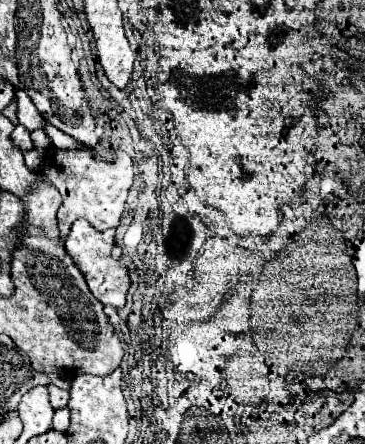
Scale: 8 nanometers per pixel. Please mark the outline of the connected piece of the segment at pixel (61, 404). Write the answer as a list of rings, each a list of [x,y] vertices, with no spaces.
[[[48,385],[50,391],[50,403],[54,409],[64,409],[68,403],[68,391],[60,391],[56,385]]]

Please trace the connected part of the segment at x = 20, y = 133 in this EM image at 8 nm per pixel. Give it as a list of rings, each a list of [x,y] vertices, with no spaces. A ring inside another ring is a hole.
[[[18,125],[18,127],[14,129],[14,133],[12,133],[12,141],[14,141],[22,151],[30,151],[30,149],[34,149],[32,139],[30,139],[30,131],[28,131],[26,127],[22,127],[22,125]]]

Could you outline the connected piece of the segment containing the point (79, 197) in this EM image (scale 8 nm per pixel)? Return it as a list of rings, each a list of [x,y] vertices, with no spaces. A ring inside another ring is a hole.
[[[84,149],[72,151],[72,155],[68,157],[68,167],[66,165],[58,167],[54,161],[50,161],[46,179],[48,179],[48,183],[56,185],[56,189],[64,197],[64,203],[58,211],[58,227],[60,227],[60,233],[64,235],[64,239],[68,237],[70,225],[76,219],[88,219],[92,223],[92,227],[98,231],[118,227],[126,197],[128,197],[128,189],[132,185],[132,177],[134,177],[132,159],[124,151],[116,153],[114,163],[96,161],[96,159],[92,159],[92,153],[84,151]]]

